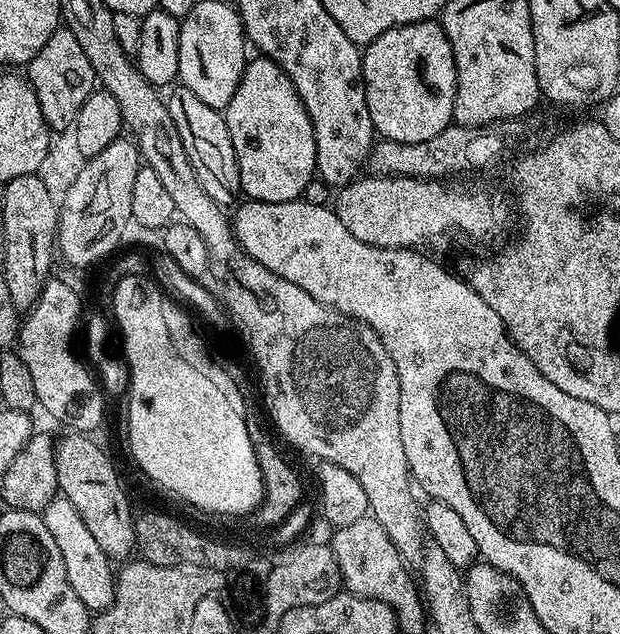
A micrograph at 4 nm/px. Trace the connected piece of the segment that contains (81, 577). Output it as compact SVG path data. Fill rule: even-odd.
M57 495L47 504L42 513L46 522L46 530L50 530L58 550L62 553L62 562L66 562L66 578L70 586L74 586L74 594L82 598L89 613L99 614L114 602L116 593L116 572L112 568L113 561L98 546L94 534L82 522L78 510L74 510L74 502L70 502L62 495Z

